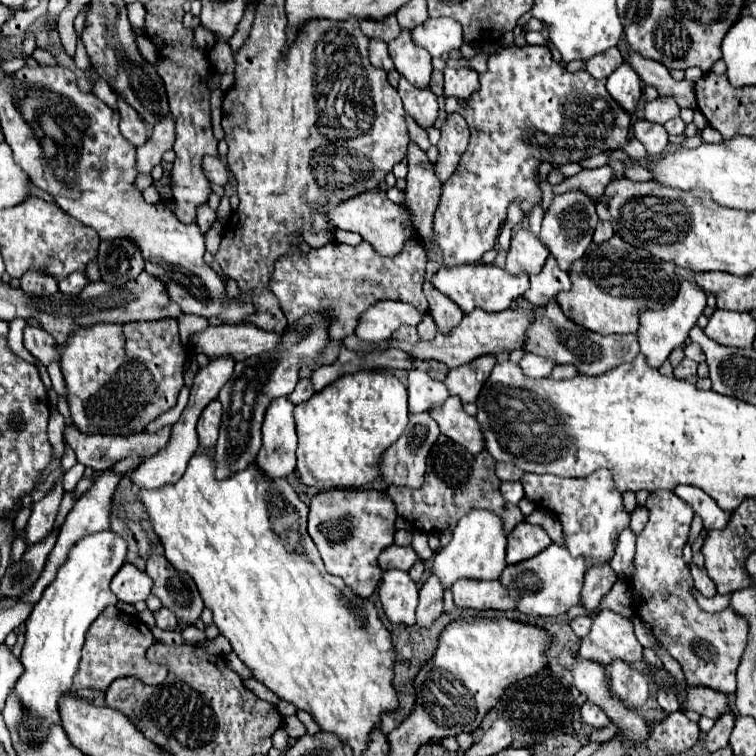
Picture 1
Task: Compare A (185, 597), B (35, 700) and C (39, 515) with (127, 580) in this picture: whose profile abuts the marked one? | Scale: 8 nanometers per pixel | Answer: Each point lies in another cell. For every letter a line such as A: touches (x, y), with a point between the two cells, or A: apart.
A: touches (151, 579)
B: touches (111, 580)
C: apart

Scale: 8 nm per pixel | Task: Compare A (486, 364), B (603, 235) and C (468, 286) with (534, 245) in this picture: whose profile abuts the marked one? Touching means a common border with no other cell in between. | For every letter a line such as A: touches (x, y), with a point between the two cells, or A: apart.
A: apart
B: apart
C: touches (518, 273)

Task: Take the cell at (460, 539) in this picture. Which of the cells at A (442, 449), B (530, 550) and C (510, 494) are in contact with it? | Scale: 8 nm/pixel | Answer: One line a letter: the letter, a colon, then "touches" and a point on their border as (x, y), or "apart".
A: touches (487, 509)
B: touches (506, 549)
C: apart

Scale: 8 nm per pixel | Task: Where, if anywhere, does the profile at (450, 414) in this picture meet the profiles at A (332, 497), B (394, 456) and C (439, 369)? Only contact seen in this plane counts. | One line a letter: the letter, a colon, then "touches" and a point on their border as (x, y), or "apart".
A: apart
B: touches (435, 421)
C: apart

